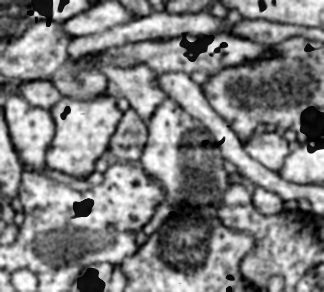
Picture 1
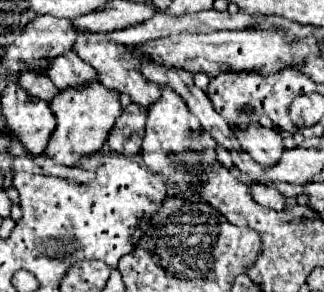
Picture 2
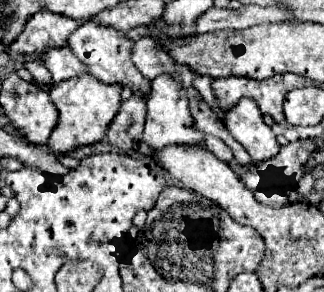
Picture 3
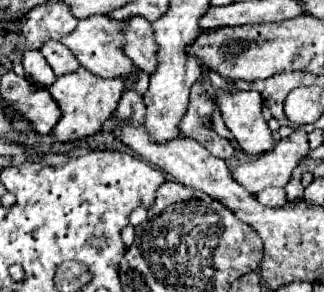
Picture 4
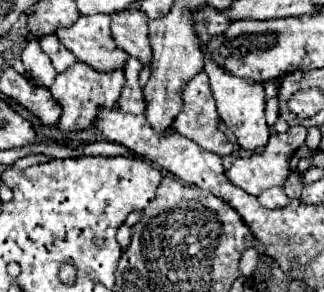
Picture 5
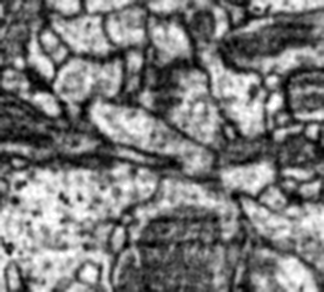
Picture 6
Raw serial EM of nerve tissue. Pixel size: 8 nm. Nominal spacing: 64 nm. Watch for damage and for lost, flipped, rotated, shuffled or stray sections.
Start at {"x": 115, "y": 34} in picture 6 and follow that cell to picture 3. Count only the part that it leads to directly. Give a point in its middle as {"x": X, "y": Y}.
{"x": 148, "y": 57}

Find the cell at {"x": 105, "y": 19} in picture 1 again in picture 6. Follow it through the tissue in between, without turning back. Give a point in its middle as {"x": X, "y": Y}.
{"x": 241, "y": 95}

